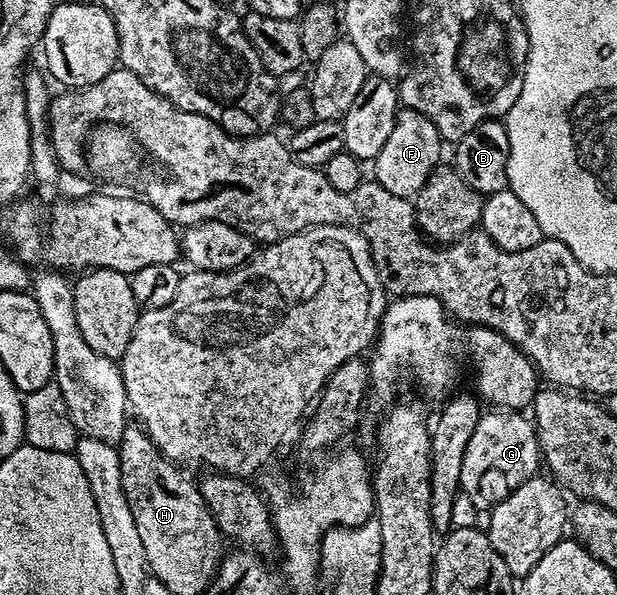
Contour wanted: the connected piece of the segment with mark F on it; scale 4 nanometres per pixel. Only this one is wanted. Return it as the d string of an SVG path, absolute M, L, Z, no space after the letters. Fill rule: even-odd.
M401 109L397 112L397 120L391 129L391 137L387 137L387 145L377 154L372 164L375 174L375 181L387 193L395 193L406 197L416 196L417 192L423 189L432 171L442 162L441 147L443 140L439 129L423 117L423 113Z

